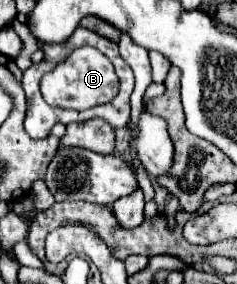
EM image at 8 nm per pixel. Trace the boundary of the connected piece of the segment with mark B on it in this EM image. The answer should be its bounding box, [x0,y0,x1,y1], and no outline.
[41,46,119,110]

